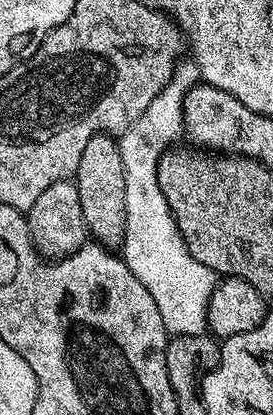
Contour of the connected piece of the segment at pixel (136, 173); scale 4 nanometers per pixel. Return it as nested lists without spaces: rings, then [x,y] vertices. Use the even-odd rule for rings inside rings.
[[[183,59],[171,70],[171,77],[165,87],[145,107],[143,114],[118,138],[121,159],[125,167],[125,239],[121,246],[121,256],[129,271],[133,272],[145,289],[152,296],[161,314],[162,325],[170,336],[181,334],[199,334],[206,332],[208,303],[219,282],[218,274],[203,263],[193,258],[177,223],[171,214],[169,203],[157,183],[157,163],[165,150],[172,148],[180,136],[184,136],[183,127],[183,100],[193,86],[200,84],[199,68],[194,59]]]

